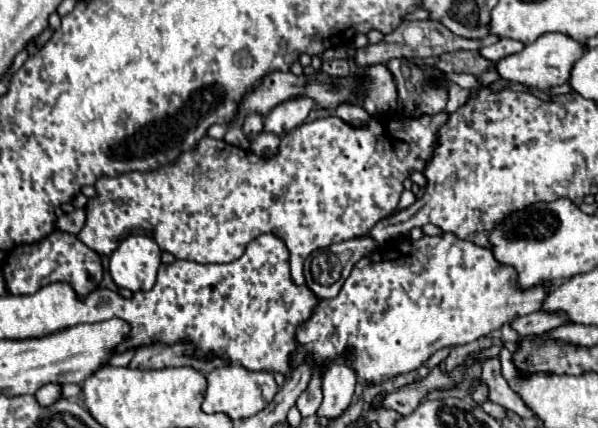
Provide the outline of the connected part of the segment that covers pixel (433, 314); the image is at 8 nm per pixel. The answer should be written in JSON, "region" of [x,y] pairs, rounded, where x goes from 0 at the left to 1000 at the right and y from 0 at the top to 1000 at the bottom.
{"region":[[[756,544],[729,554],[706,549],[699,563],[669,558],[666,572],[642,577],[639,586],[605,600],[592,619],[569,685],[559,699],[532,703],[522,741],[495,769],[495,815],[488,820],[485,857],[495,862],[522,834],[525,867],[542,876],[548,853],[555,853],[555,834],[589,825],[589,843],[582,843],[582,853],[595,862],[599,890],[609,900],[635,900],[662,876],[706,857],[732,815],[789,801],[863,741],[903,727],[910,694],[910,666],[870,680],[863,666],[863,633],[836,619],[819,582],[789,563],[773,563]]]}

